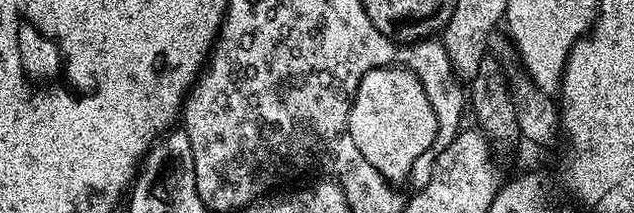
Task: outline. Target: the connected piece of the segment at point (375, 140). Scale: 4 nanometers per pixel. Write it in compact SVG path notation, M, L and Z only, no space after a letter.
M389 66L386 68L375 68L363 76L362 82L352 100L348 129L354 146L358 147L362 156L385 180L392 184L398 184L406 180L412 173L412 168L422 154L431 151L435 145L437 136L437 116L425 91L422 90L421 82L412 72L402 66Z

